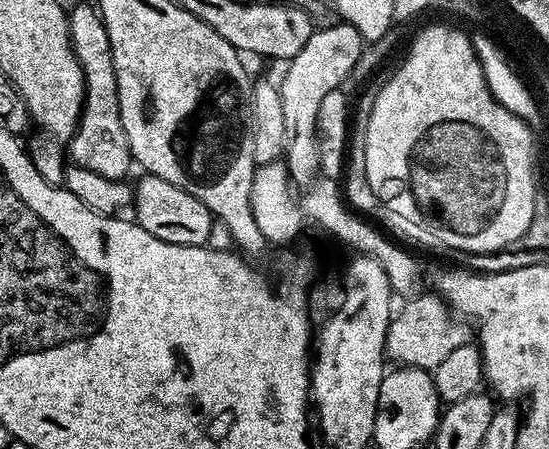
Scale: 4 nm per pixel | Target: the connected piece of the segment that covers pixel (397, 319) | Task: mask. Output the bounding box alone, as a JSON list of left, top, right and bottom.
[386,293,471,371]

